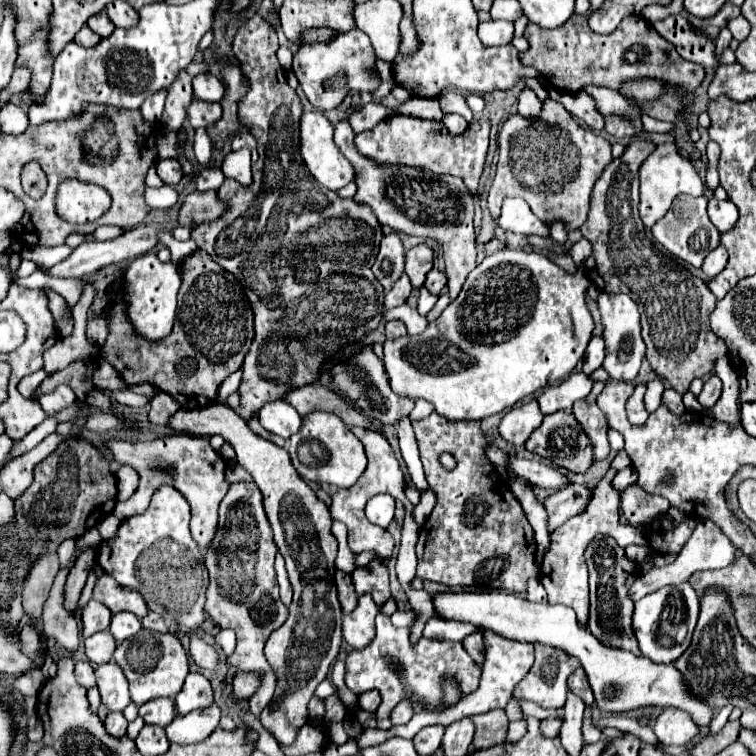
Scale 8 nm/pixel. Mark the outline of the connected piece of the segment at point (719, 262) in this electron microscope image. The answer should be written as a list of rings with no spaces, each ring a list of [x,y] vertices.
[[[718,245],[710,255],[706,255],[706,259],[702,263],[702,271],[708,279],[712,279],[714,275],[718,275],[726,267],[726,263],[728,263],[728,253],[722,245]]]

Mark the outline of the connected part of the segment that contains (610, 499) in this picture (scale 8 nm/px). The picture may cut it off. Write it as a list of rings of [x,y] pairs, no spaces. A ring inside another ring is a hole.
[[[608,469],[602,481],[592,489],[592,499],[584,513],[568,519],[566,523],[558,527],[550,535],[550,549],[544,555],[542,569],[540,569],[540,583],[544,585],[548,593],[548,603],[562,603],[576,611],[578,623],[586,627],[588,621],[588,569],[584,561],[584,549],[586,541],[594,537],[596,533],[612,536],[620,547],[624,548],[631,544],[647,545],[648,539],[644,532],[630,524],[620,524],[620,503],[622,503],[622,491],[614,489],[612,479],[616,477],[614,469]]]

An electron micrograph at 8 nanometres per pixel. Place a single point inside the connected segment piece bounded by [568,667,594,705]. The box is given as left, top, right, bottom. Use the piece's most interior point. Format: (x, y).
(578, 684)

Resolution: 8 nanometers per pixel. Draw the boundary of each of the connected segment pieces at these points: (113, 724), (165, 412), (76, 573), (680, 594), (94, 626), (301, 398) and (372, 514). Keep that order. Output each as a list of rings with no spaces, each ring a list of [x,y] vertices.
[[[110,711],[104,719],[104,725],[106,725],[106,731],[110,731],[114,737],[122,737],[122,735],[126,735],[128,721],[120,711]]]
[[[159,393],[153,399],[153,409],[149,414],[151,422],[166,425],[168,419],[180,409],[179,403],[166,393]]]
[[[86,547],[82,549],[82,553],[76,557],[66,585],[64,585],[64,609],[70,613],[76,613],[78,609],[78,597],[80,591],[88,579],[88,573],[92,571],[92,567],[96,565],[96,547]]]
[[[688,583],[682,585],[668,585],[662,587],[638,601],[634,609],[632,629],[640,643],[640,651],[644,657],[652,659],[654,663],[674,663],[690,645],[694,623],[698,621],[700,605],[698,595]]]
[[[90,599],[84,609],[82,609],[82,635],[84,637],[90,637],[98,631],[104,631],[108,629],[110,625],[110,609],[106,605],[102,605],[100,601],[94,601]]]
[[[302,385],[302,387],[294,387],[284,395],[284,401],[288,401],[290,405],[294,405],[294,409],[304,417],[312,411],[330,411],[334,415],[338,415],[348,427],[360,425],[360,427],[370,427],[370,429],[378,429],[368,417],[364,417],[360,411],[356,411],[352,405],[348,405],[348,401],[340,395],[336,395],[330,389],[324,389],[320,385]]]
[[[378,495],[378,497],[372,497],[366,505],[366,517],[370,523],[386,529],[392,519],[394,519],[394,509],[396,509],[396,503],[394,503],[394,497],[390,495]]]

